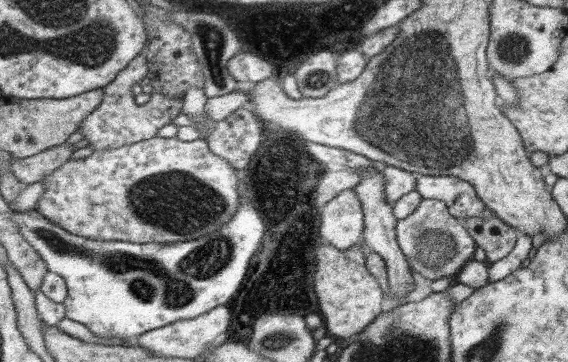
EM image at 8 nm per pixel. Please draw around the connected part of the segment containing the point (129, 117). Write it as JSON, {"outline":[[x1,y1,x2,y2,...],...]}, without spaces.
{"outline":[[138,56,130,63,129,67,119,74,114,83,105,87,103,104,80,124,80,132,94,151,119,149,155,137,156,132,161,127,170,124,175,116,181,114,181,104,183,104,183,98,181,97,167,97,163,93,151,92,149,101,143,105,136,104,133,86,137,85,146,76,146,72,146,60,144,56]]}

